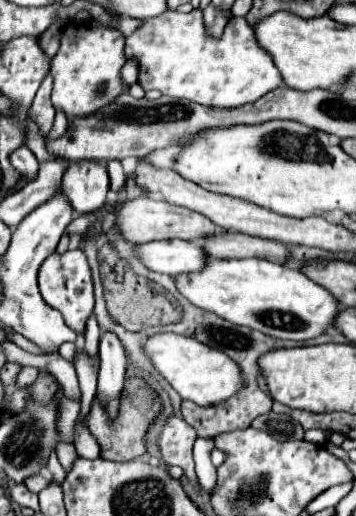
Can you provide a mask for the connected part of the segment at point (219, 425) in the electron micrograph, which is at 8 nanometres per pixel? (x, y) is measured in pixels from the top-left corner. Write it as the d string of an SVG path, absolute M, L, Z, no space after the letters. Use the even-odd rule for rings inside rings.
M253 379L247 381L245 385L245 391L239 391L237 395L233 395L233 399L227 399L225 403L217 405L217 407L197 407L195 403L189 403L189 401L183 401L181 405L181 413L183 413L183 419L197 431L197 437L215 437L219 433L225 433L225 431L235 431L235 429L245 429L251 425L251 421L263 413L267 413L273 405L273 411L275 413L283 413L283 405L281 403L273 403L273 399L263 393L257 383L253 383Z

